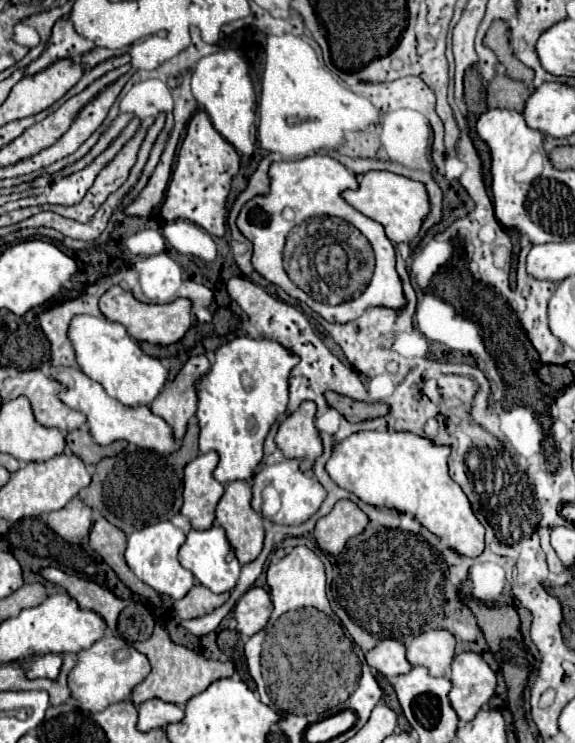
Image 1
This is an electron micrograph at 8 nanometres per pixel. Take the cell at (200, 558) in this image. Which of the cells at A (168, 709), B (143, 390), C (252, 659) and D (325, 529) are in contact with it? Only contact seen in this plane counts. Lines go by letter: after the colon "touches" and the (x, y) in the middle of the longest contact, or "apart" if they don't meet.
A: apart
B: apart
C: apart
D: apart

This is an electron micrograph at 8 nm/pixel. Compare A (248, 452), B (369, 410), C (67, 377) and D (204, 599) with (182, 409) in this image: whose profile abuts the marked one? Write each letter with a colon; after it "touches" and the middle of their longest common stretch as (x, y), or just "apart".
A: touches (197, 383)
B: apart
C: touches (165, 422)
D: apart

